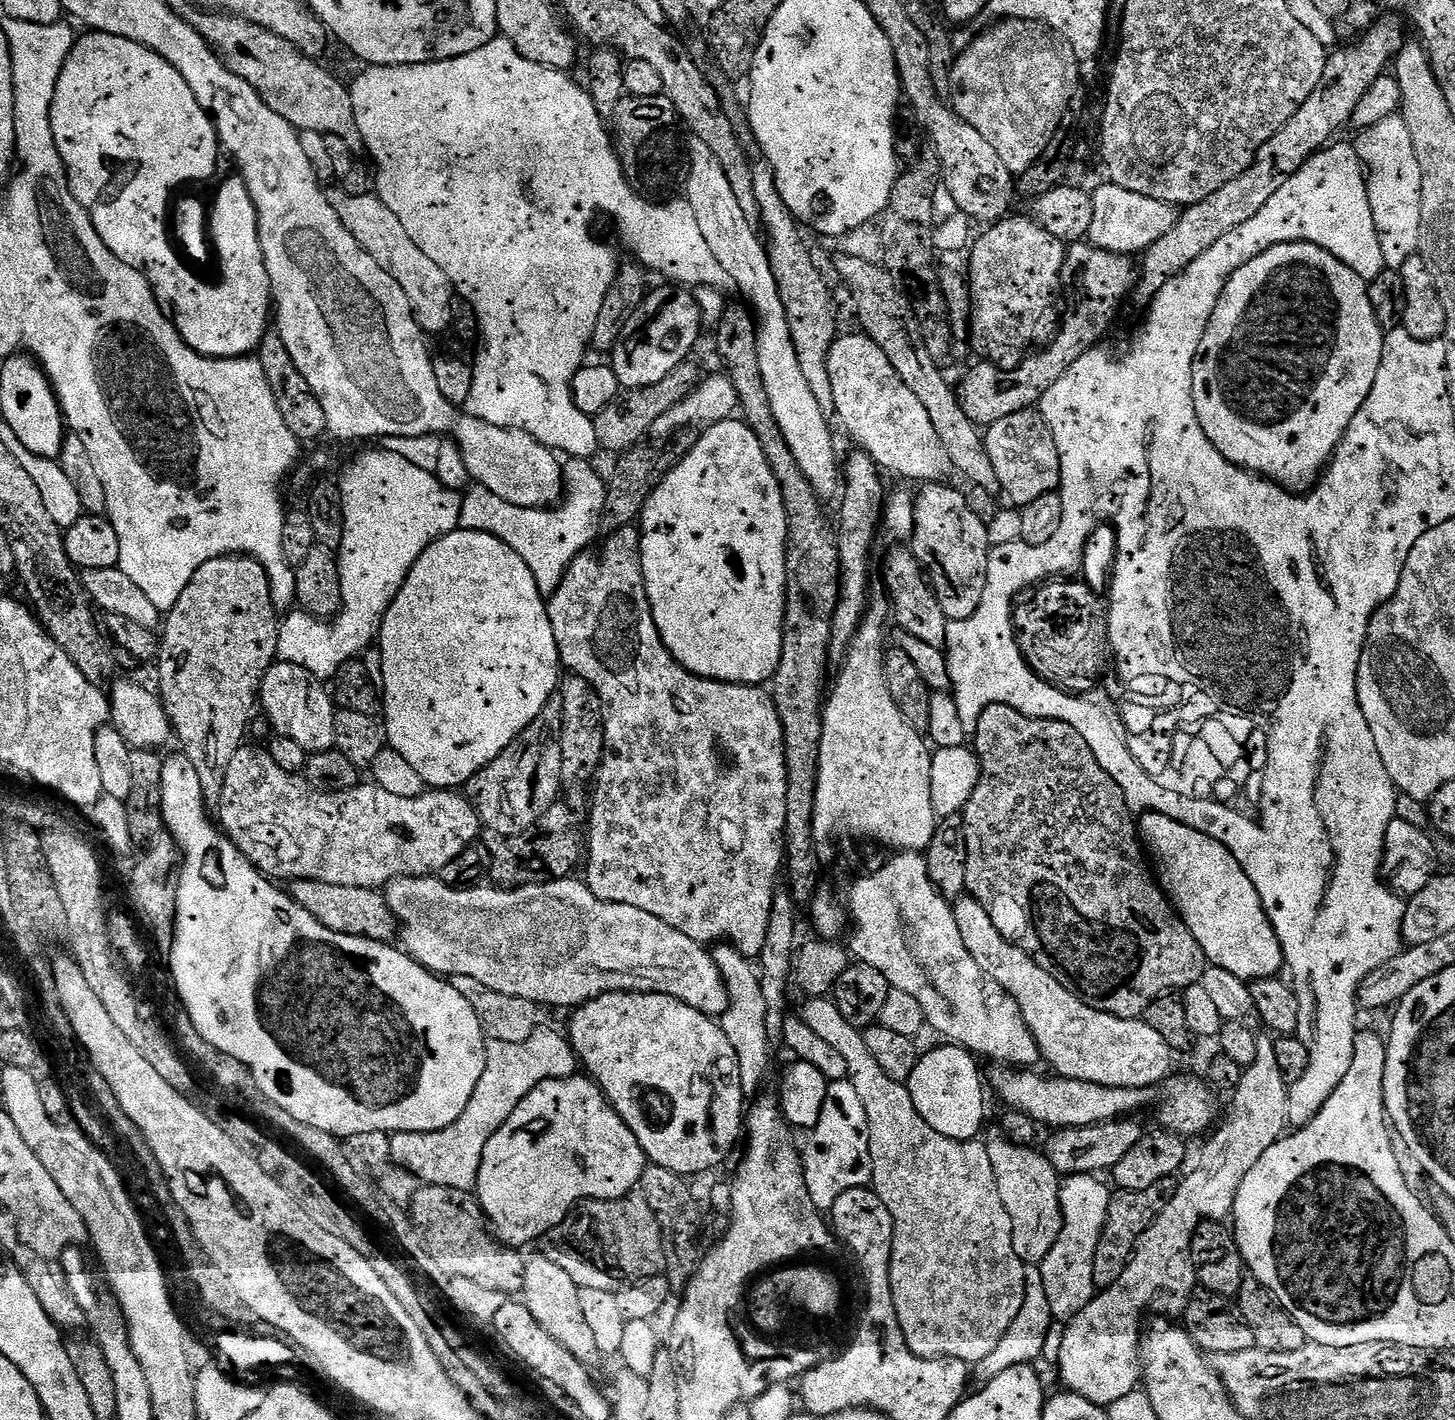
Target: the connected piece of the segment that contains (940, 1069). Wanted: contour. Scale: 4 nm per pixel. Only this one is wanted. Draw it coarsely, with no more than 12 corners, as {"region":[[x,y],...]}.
{"region":[[944,1042],[908,1079],[918,1114],[951,1140],[984,1124],[977,1057]]}

